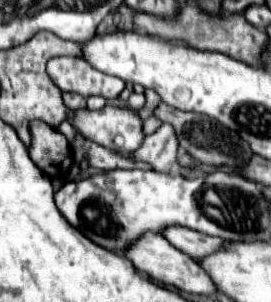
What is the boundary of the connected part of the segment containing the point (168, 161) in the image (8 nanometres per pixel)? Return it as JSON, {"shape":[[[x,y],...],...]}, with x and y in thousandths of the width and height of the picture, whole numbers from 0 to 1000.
{"shape":[[[605,407],[576,440],[546,447],[509,500],[487,507],[502,526],[539,526],[561,540],[568,566],[635,573],[657,526],[657,460],[642,421]]]}

